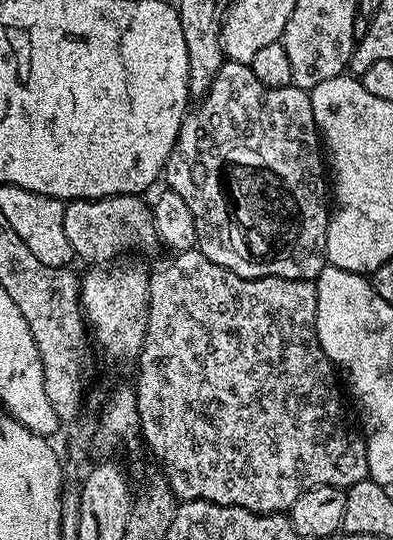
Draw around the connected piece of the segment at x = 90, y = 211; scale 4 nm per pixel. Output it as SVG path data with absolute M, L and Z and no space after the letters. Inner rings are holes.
M128 193L122 197L101 197L98 201L70 201L63 211L63 231L73 248L74 258L86 261L89 267L105 267L116 262L121 252L149 253L158 248L157 232L153 222L153 211L148 204L141 202L140 196Z

